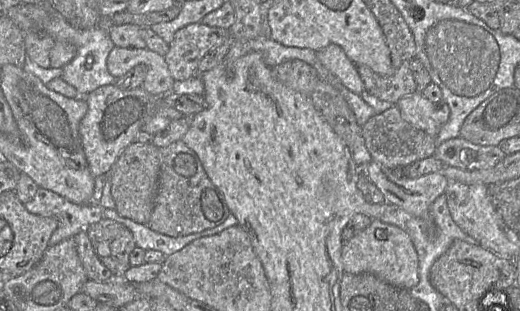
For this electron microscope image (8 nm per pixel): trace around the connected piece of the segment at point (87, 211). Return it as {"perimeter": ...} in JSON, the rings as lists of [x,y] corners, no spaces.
{"perimeter":[[[39,188],[34,198],[24,204],[26,210],[42,217],[55,217],[58,226],[53,232],[49,245],[75,237],[89,225],[104,218],[104,207],[96,204],[75,204],[59,194]]]}

